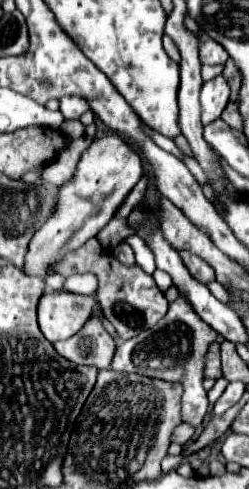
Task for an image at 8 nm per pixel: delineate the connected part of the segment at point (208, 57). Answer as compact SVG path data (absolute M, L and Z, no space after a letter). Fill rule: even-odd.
M212 38L200 44L200 60L202 64L224 64L228 60L228 52L222 44L216 44Z

